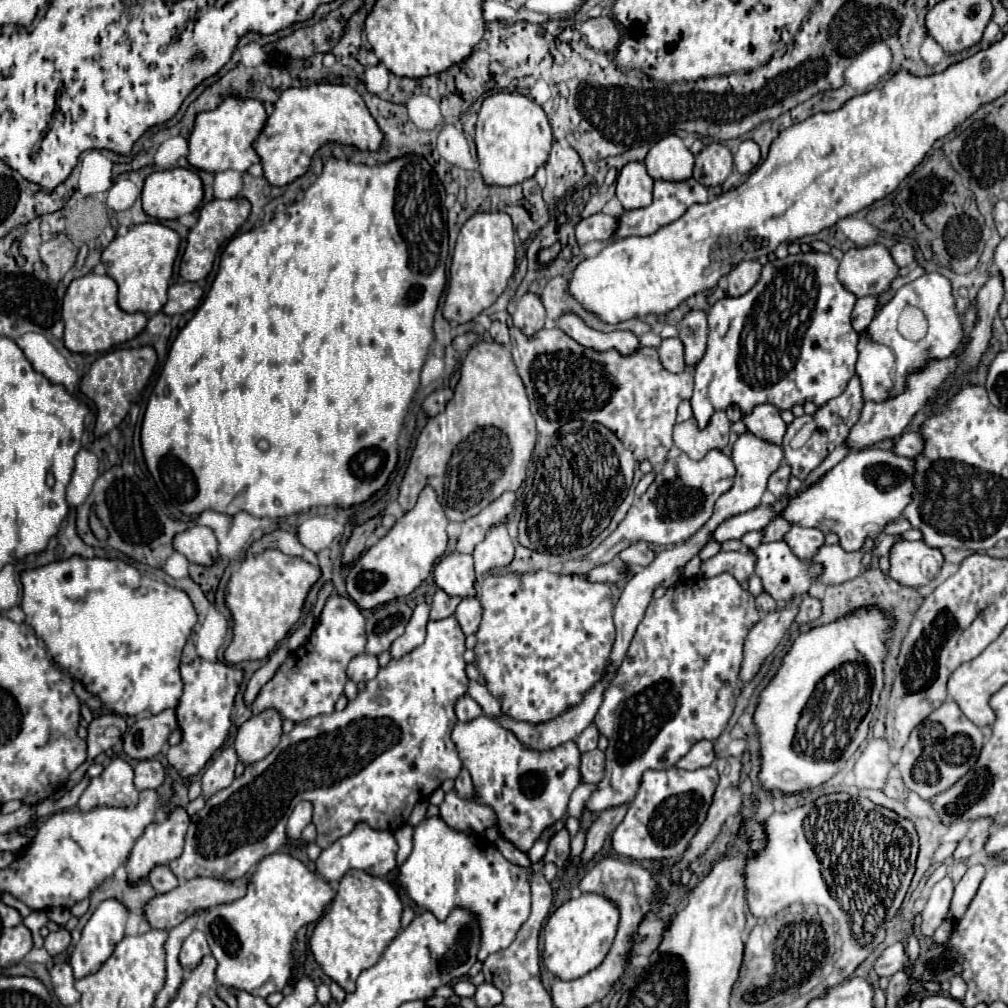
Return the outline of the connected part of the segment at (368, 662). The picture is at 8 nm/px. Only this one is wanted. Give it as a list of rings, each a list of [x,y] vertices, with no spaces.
[[[360,653],[356,655],[350,665],[348,665],[348,677],[352,681],[368,681],[374,679],[378,673],[380,665],[378,665],[378,657],[376,655],[368,655],[368,653]]]

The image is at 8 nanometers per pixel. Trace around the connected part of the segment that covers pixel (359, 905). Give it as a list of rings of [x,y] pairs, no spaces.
[[[350,869],[336,885],[336,895],[326,913],[316,921],[310,937],[314,959],[332,981],[340,983],[346,993],[350,993],[354,991],[358,975],[376,965],[384,949],[398,935],[400,917],[402,903],[388,881],[360,869]]]

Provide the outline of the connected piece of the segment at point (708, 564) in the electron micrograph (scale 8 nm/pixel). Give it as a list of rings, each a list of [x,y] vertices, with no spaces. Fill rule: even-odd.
[[[720,551],[712,559],[702,563],[702,575],[714,577],[718,573],[730,573],[738,583],[744,583],[754,573],[754,555],[752,551]]]

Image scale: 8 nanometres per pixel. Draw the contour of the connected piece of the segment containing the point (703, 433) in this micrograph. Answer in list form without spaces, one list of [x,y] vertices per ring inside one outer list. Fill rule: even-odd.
[[[716,411],[706,427],[698,427],[692,417],[674,425],[674,445],[690,459],[702,459],[710,449],[724,449],[730,435],[730,421],[724,411]]]

